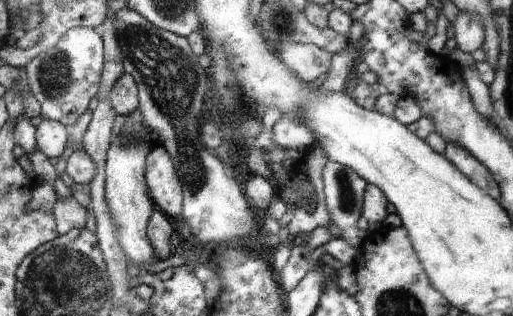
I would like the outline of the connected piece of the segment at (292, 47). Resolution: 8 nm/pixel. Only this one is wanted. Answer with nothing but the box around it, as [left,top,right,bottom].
[279,42,332,82]

